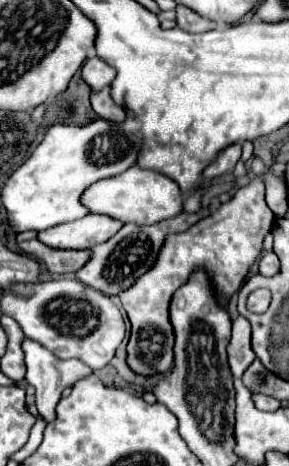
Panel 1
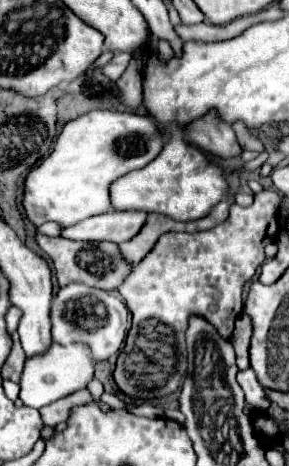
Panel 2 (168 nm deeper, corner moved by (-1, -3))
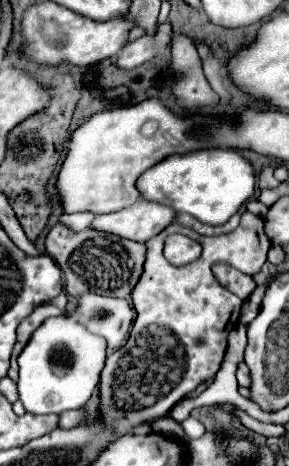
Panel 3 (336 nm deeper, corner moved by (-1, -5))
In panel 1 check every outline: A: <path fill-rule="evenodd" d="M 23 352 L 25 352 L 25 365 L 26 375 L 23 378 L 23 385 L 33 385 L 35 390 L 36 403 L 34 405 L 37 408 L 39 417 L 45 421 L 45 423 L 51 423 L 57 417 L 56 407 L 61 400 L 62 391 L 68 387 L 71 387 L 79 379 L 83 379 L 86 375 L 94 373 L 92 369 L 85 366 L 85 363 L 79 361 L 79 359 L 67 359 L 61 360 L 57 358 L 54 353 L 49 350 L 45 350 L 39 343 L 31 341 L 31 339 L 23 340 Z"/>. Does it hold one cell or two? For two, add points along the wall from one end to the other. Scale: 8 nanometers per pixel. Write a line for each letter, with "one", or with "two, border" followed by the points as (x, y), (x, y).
A: one

